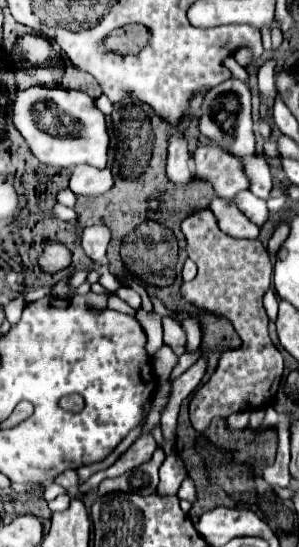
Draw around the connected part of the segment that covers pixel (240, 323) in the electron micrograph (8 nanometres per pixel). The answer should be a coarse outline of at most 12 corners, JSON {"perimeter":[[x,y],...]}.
{"perimeter":[[207,208],[181,222],[199,268],[181,296],[241,338],[189,402],[217,416],[269,406],[283,356],[267,334],[273,262]]}

